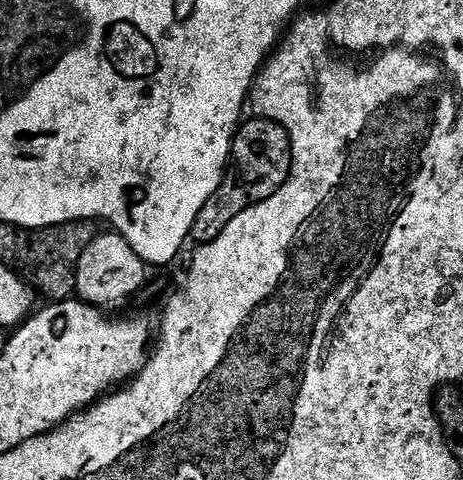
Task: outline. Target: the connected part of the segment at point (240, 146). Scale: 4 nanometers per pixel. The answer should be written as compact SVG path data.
M257 118L248 120L234 133L234 144L230 148L230 158L222 187L214 195L214 199L206 203L204 210L196 214L196 222L190 231L195 245L210 244L216 238L220 238L220 234L224 234L228 222L232 222L236 214L244 214L244 210L272 198L290 176L292 166L290 135L271 120Z

